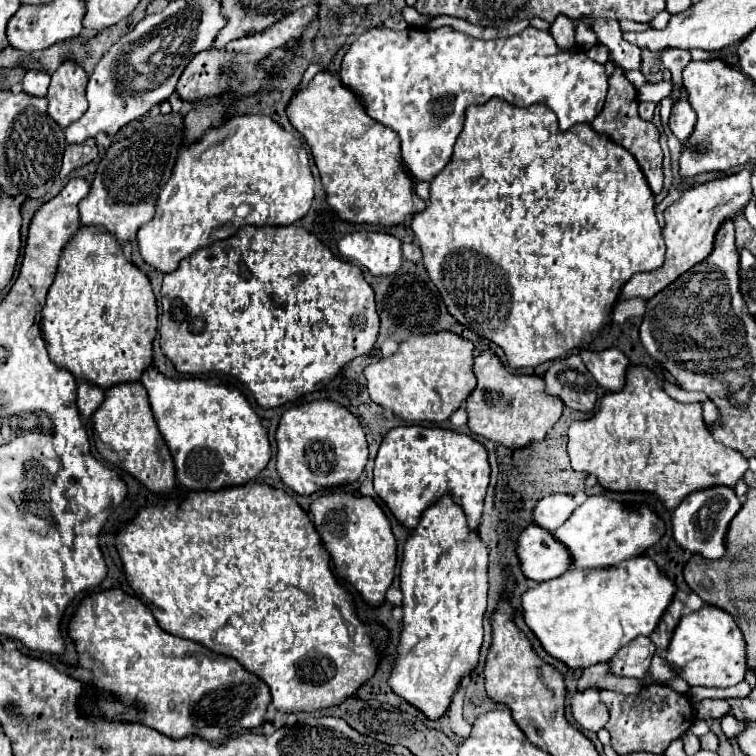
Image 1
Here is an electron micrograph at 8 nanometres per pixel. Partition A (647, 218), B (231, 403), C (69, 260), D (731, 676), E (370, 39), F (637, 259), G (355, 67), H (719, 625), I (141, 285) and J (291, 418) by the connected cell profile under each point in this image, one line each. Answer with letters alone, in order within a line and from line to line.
A F
B
C I
D H
E G
J

